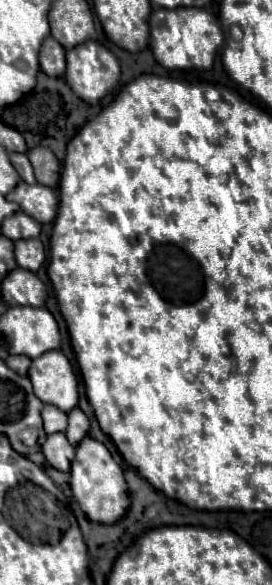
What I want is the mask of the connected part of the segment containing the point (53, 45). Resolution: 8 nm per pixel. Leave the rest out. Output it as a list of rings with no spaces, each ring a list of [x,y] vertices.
[[[46,37],[40,47],[40,69],[48,77],[62,77],[66,69],[64,49],[54,37]]]

